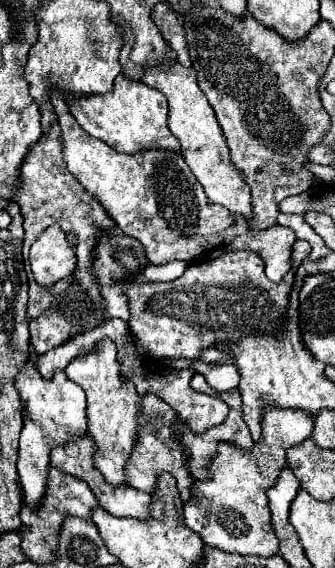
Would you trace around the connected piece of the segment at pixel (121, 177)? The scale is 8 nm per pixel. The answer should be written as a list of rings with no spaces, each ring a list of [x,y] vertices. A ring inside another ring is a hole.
[[[59,89],[51,91],[51,103],[61,127],[61,145],[67,169],[89,193],[95,195],[125,235],[145,245],[149,263],[163,265],[175,259],[197,263],[203,259],[215,259],[217,254],[229,251],[250,250],[265,261],[265,273],[271,281],[281,281],[291,269],[289,257],[297,237],[289,227],[275,225],[259,231],[249,229],[241,215],[233,215],[225,207],[213,207],[209,203],[203,195],[201,183],[197,183],[181,153],[167,149],[147,149],[133,155],[117,153],[107,143],[93,139],[81,129],[69,113]]]

